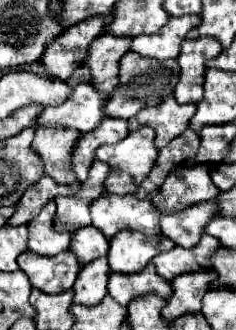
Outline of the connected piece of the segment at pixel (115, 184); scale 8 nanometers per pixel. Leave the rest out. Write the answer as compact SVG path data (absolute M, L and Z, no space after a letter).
M139 128L139 130L129 132L129 136L123 142L99 146L99 150L95 152L97 160L103 160L111 168L105 178L105 184L103 184L105 194L133 194L139 188L139 184L143 182L145 174L151 170L151 166L155 164L155 158L157 158L153 138L155 138L155 134L151 128Z

